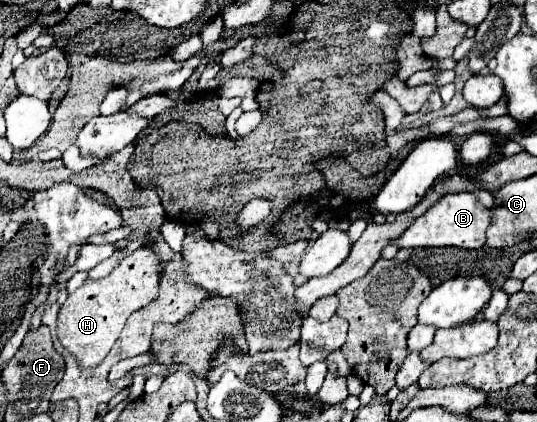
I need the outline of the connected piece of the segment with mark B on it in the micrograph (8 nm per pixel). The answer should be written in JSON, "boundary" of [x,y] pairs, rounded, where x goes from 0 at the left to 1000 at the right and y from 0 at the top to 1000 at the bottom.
{"boundary":[[[845,457],[827,462],[816,481],[808,481],[786,514],[778,514],[745,562],[730,566],[726,581],[745,590],[775,590],[775,585],[860,585],[860,590],[890,590],[905,576],[905,543],[912,538],[912,505],[901,486],[886,476],[875,457]]]}

